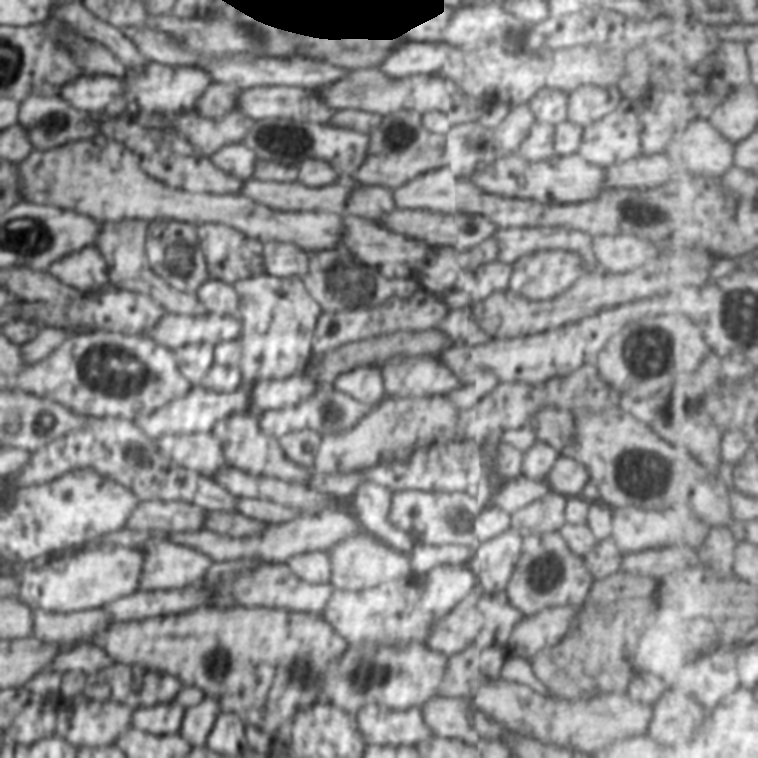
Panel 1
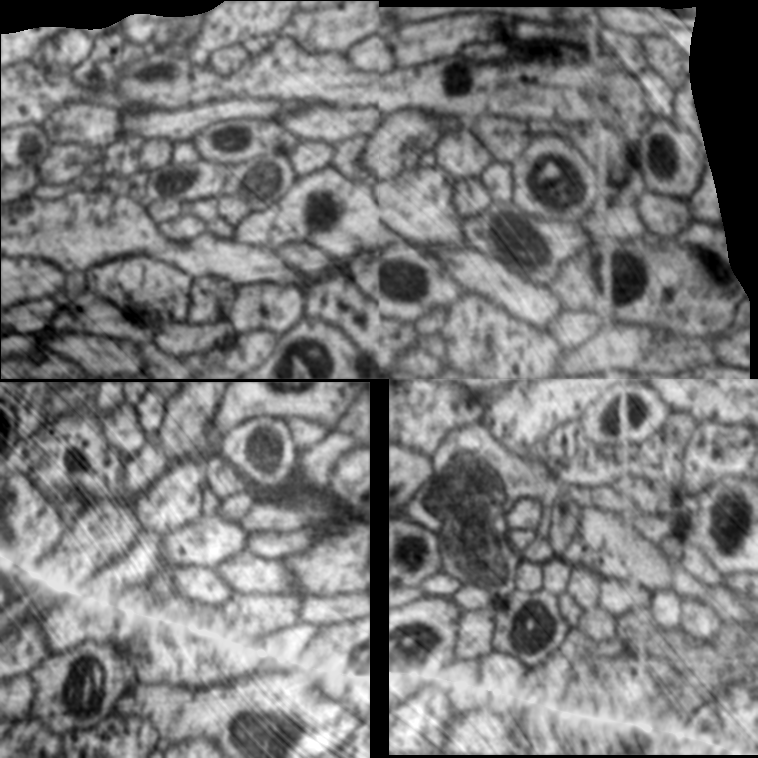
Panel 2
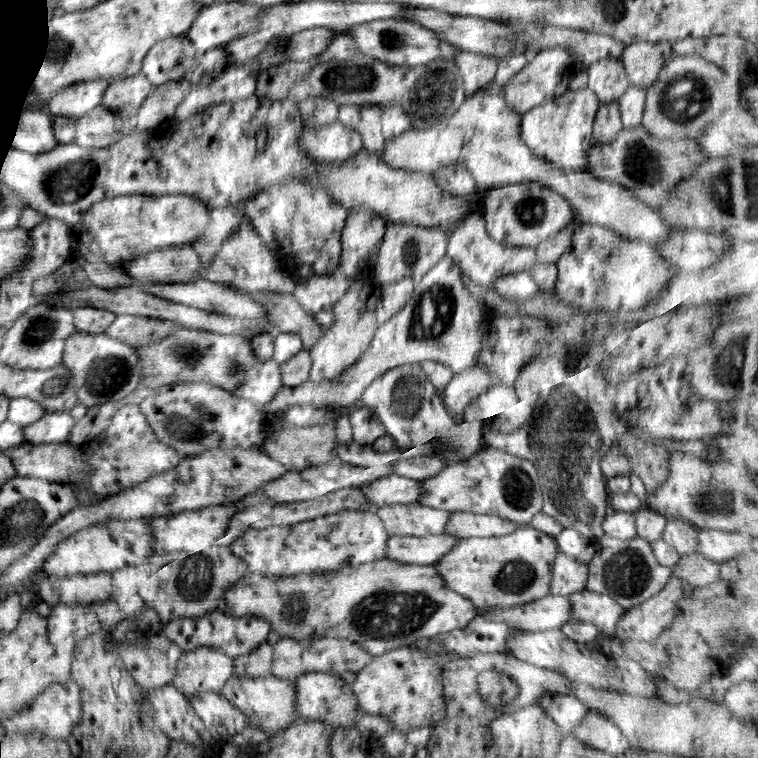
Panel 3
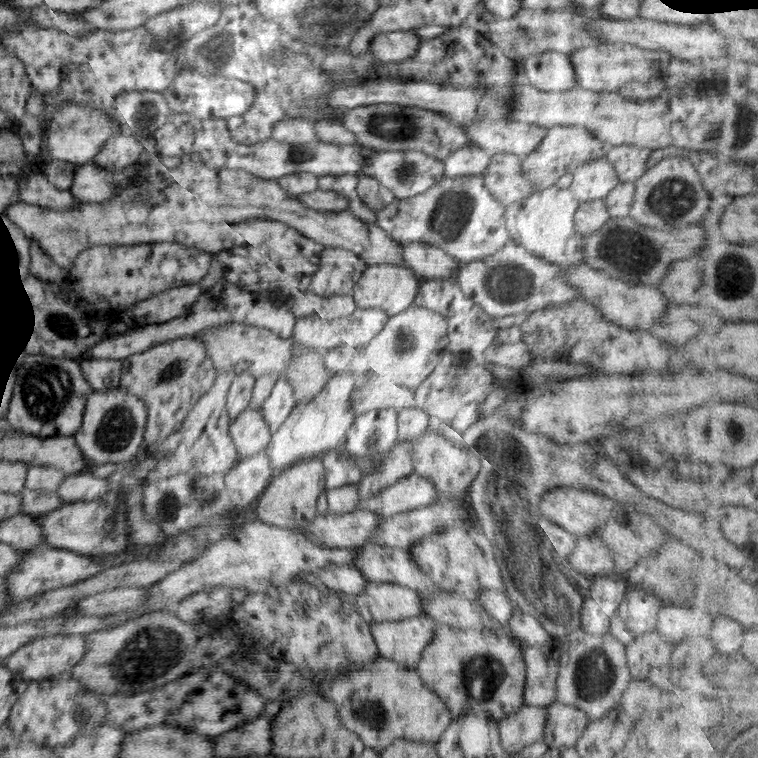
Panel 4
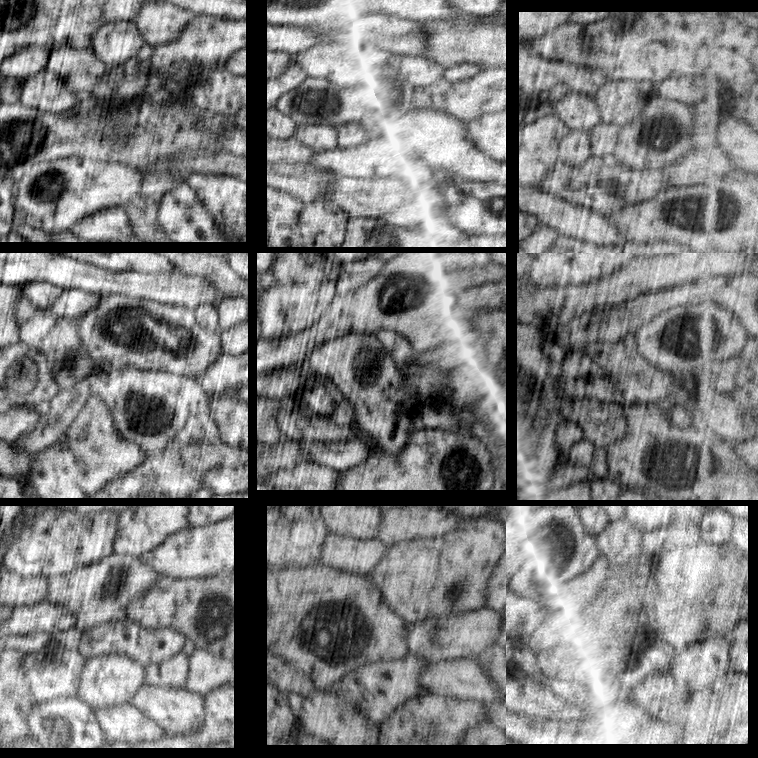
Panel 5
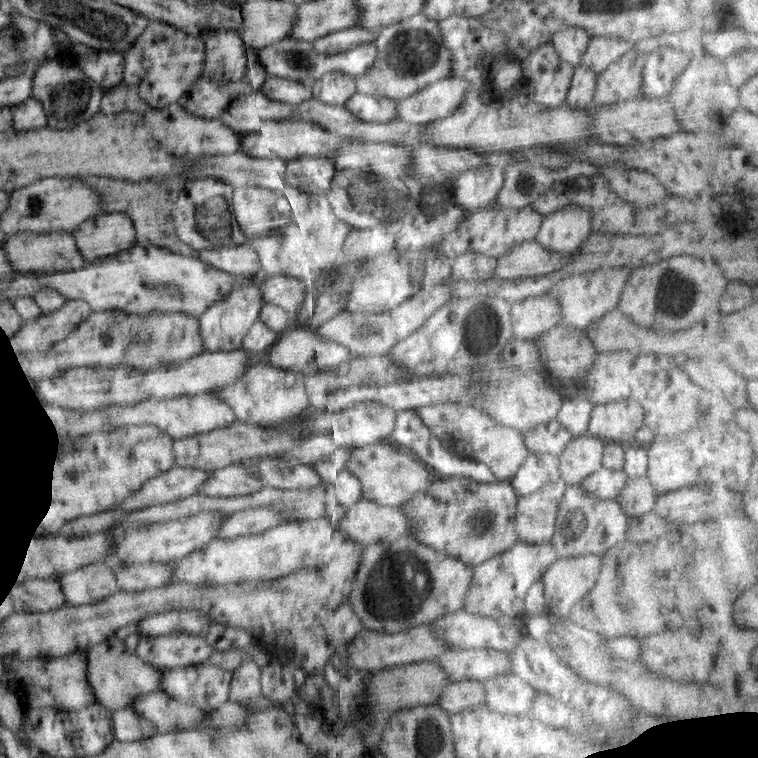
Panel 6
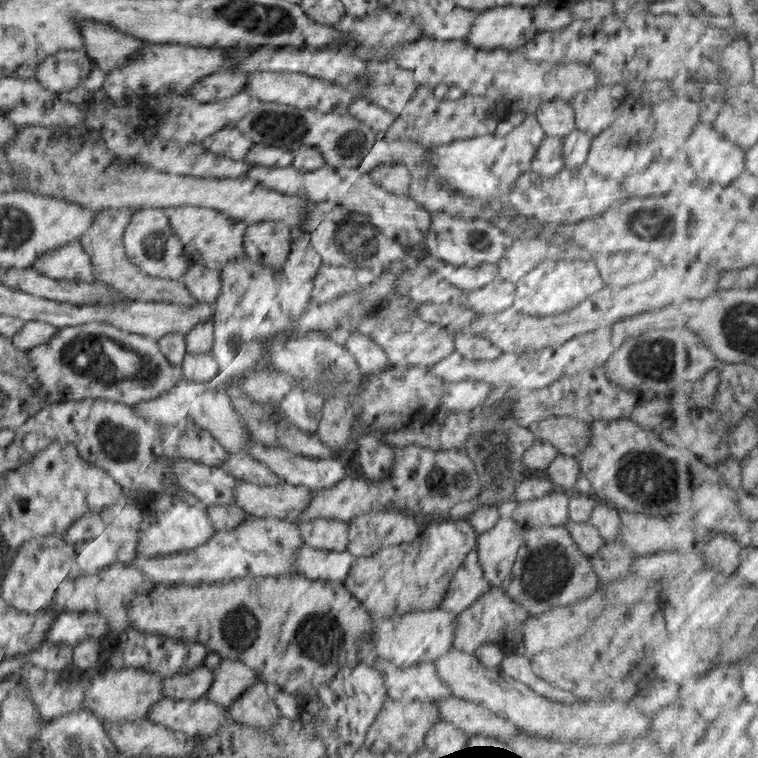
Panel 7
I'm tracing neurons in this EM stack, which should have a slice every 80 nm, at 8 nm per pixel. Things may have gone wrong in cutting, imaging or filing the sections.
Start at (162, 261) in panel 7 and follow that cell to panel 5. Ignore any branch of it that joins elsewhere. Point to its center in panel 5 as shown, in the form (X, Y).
(186, 223)

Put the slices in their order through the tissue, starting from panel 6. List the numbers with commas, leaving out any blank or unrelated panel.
6, 1, 7, 5, 3, 2, 4

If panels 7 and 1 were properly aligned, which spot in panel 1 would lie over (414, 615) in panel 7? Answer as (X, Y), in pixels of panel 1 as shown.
(409, 657)

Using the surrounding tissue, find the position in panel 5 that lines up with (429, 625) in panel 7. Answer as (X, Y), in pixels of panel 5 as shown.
(457, 622)

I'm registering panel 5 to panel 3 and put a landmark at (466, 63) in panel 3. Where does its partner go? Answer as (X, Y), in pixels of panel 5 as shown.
(414, 69)

